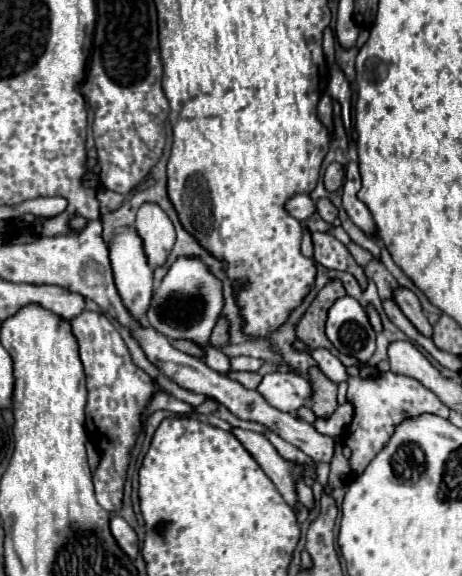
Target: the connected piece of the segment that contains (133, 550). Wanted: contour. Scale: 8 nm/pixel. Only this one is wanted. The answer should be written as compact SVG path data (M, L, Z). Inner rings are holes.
M112 516L110 518L110 530L112 530L116 542L120 544L120 548L134 560L136 554L138 554L138 538L136 538L136 532L120 516Z

